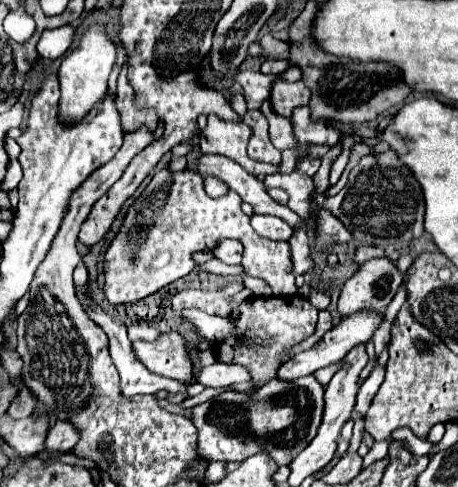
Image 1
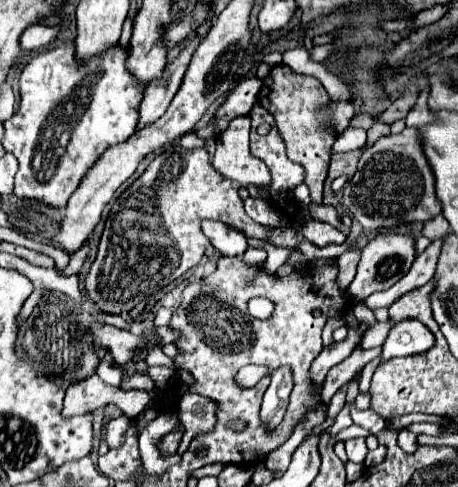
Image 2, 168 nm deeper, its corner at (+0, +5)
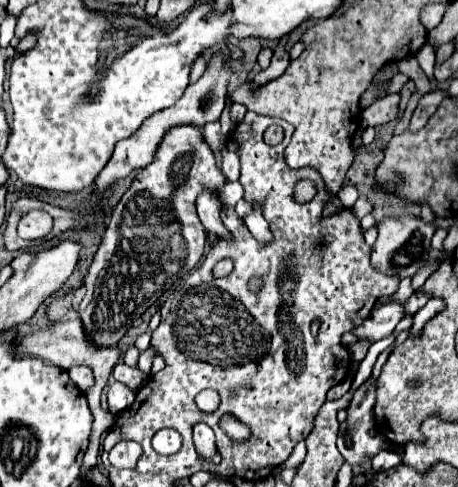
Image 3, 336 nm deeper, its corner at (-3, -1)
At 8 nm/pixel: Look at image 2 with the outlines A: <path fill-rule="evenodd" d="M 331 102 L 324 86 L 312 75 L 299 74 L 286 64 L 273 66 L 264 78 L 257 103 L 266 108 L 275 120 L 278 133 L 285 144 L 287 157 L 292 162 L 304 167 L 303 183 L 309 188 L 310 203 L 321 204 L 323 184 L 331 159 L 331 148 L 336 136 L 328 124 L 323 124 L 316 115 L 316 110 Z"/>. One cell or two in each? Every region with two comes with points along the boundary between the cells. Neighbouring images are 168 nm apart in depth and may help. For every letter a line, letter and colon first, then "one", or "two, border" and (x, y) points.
A: one

